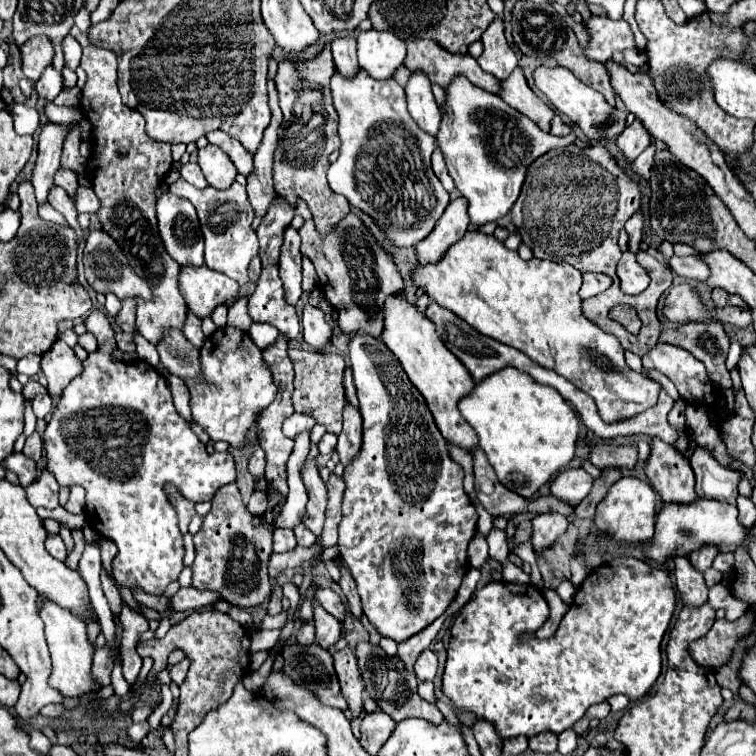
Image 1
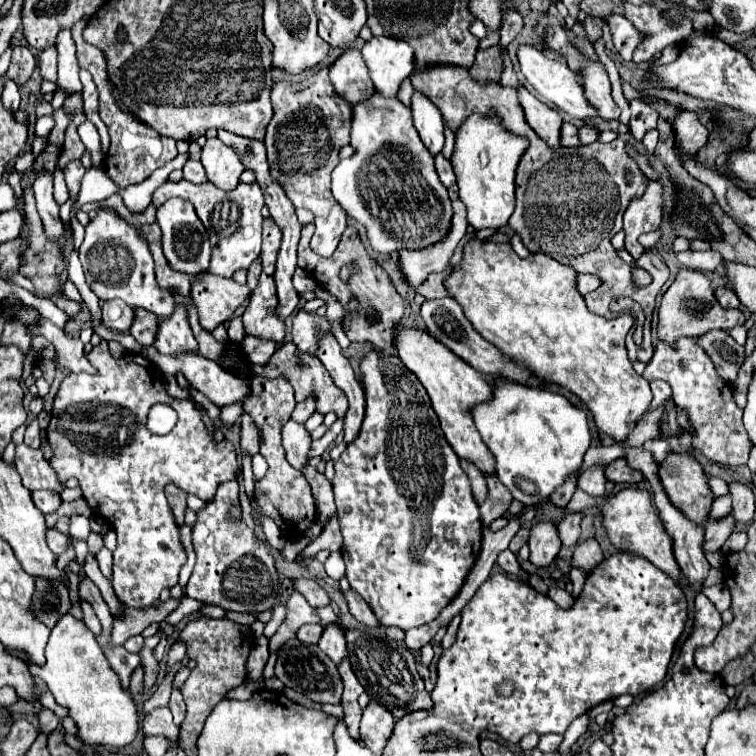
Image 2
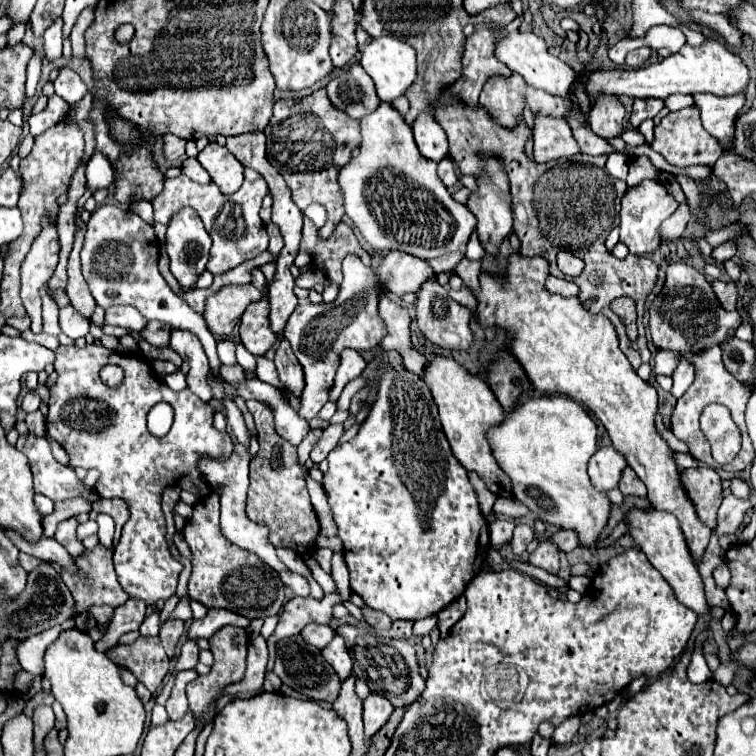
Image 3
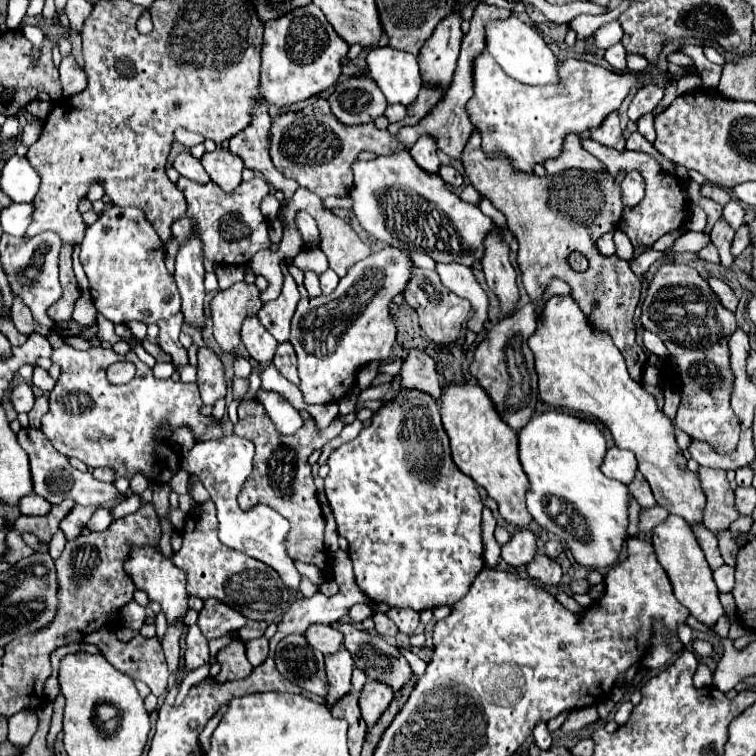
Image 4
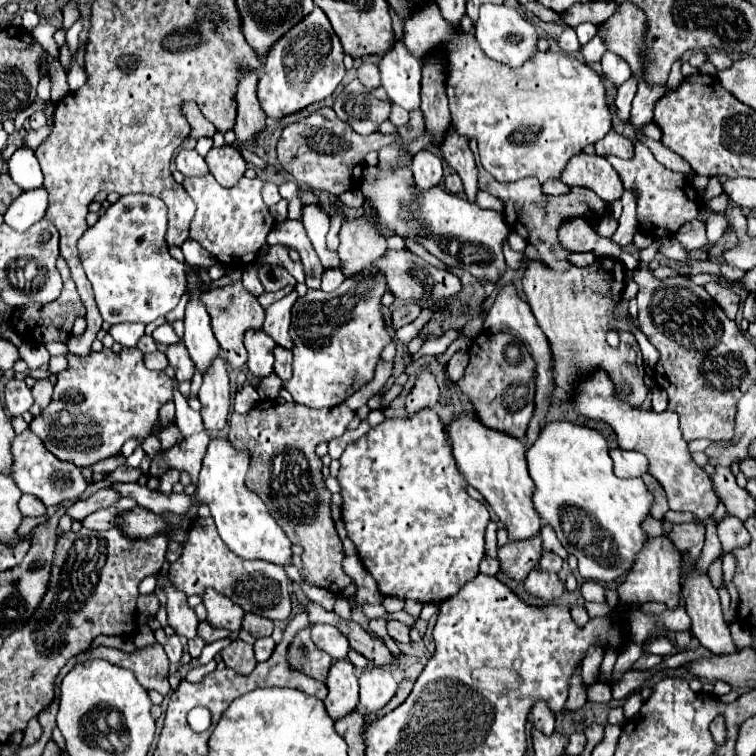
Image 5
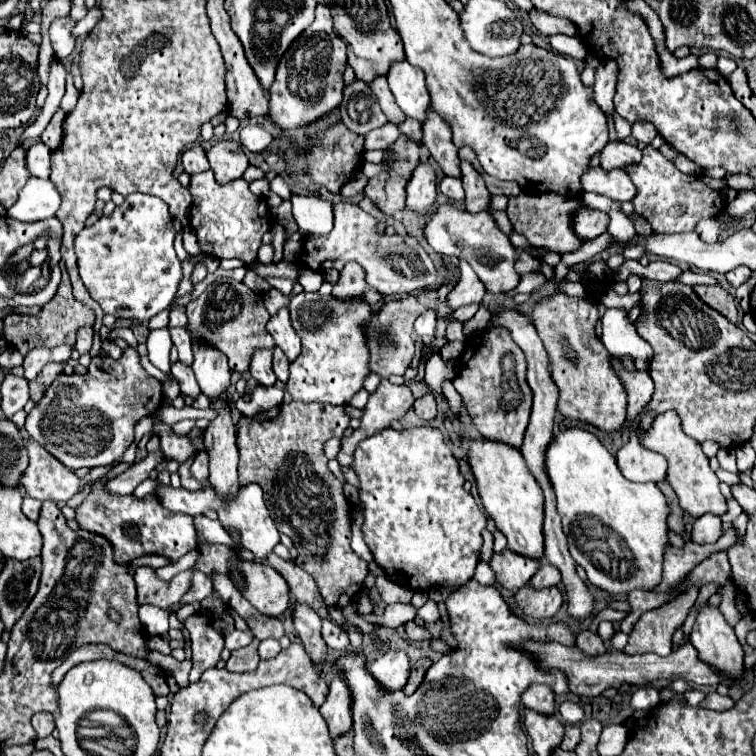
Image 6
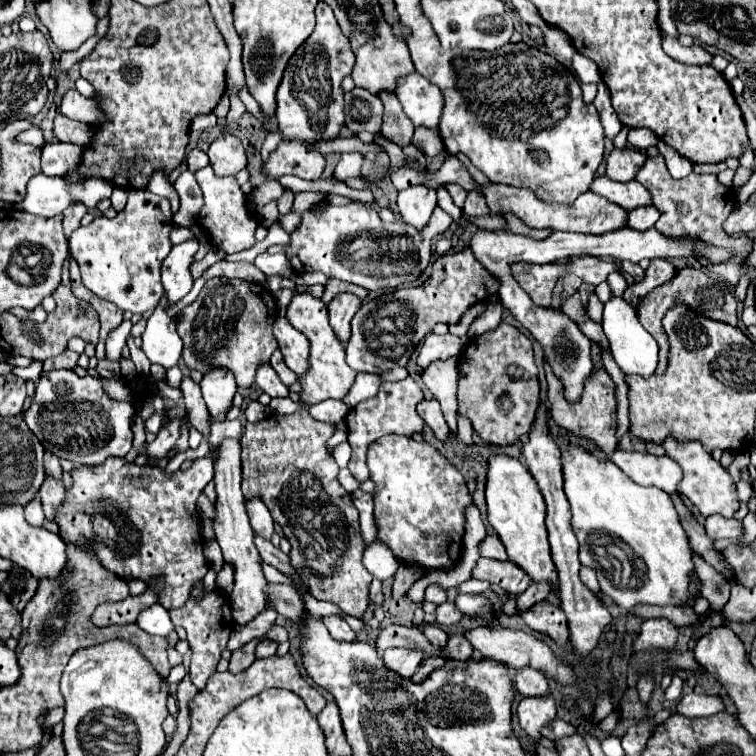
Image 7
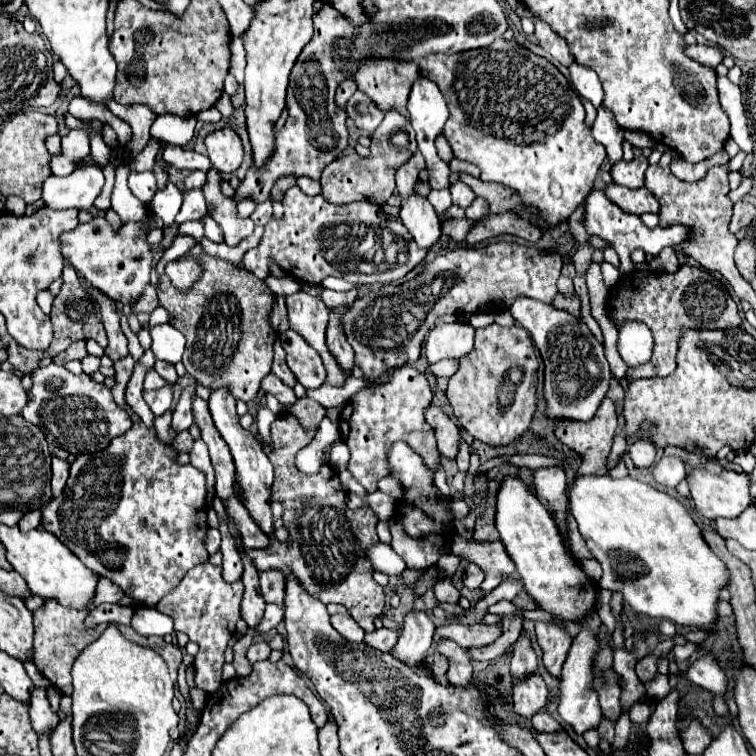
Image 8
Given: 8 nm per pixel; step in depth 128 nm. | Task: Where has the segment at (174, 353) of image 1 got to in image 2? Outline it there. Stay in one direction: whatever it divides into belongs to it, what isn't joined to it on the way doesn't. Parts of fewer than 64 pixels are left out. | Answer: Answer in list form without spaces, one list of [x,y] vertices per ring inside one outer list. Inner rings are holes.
[[[180,352],[176,356],[156,354],[152,362],[164,372],[176,376],[178,372],[190,382],[190,386],[202,392],[208,400],[218,404],[234,404],[248,392],[248,384],[242,384],[230,372],[222,372],[216,362],[200,356],[198,352]]]

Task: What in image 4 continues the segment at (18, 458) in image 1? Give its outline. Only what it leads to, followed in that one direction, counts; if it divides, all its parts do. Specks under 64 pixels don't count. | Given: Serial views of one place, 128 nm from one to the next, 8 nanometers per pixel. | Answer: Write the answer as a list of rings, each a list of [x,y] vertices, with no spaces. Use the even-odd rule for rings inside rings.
[[[22,428],[18,432],[18,442],[30,458],[30,472],[32,472],[32,480],[34,480],[34,492],[38,496],[46,498],[50,504],[60,504],[64,498],[70,498],[70,500],[74,500],[76,504],[82,504],[82,506],[100,506],[100,504],[110,504],[112,500],[124,498],[116,492],[114,484],[100,482],[90,472],[80,472],[80,470],[72,468],[68,464],[68,458],[62,456],[50,444],[50,440],[46,440],[46,436],[40,430]]]

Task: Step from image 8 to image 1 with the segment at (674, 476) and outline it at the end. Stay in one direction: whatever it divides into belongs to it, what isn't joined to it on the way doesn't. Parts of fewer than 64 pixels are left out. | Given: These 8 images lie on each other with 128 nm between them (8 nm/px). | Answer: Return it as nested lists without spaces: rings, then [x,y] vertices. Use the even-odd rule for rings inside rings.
[[[568,468],[550,480],[548,492],[576,508],[590,492],[592,482],[594,482],[594,478],[590,474],[586,474],[582,468]]]

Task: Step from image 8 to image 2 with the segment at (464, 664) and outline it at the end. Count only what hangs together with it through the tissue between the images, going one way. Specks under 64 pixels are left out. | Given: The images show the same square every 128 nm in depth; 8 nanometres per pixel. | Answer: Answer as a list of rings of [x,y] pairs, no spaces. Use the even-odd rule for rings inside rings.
[[[352,588],[344,594],[346,596],[346,602],[348,602],[348,608],[350,608],[350,614],[358,620],[358,622],[362,622],[362,624],[366,624],[366,626],[378,626],[378,620],[376,620],[376,616],[374,616],[374,612],[368,608],[368,604],[362,600],[362,596],[358,594],[358,592],[354,592]]]

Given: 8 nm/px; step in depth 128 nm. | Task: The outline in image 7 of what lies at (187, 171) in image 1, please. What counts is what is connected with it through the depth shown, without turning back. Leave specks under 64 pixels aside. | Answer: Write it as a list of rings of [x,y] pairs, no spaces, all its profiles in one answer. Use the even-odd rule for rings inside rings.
[[[194,148],[194,150],[190,150],[190,152],[188,152],[186,162],[188,162],[188,170],[190,170],[190,172],[196,172],[196,170],[200,170],[200,168],[208,166],[208,156],[206,156],[202,150]]]

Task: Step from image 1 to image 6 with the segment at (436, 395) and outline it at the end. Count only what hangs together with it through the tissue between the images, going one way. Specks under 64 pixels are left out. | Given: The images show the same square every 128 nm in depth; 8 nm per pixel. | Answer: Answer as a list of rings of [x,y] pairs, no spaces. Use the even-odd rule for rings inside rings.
[[[486,438],[470,440],[468,466],[476,480],[480,500],[488,516],[496,522],[498,530],[506,536],[508,548],[530,558],[542,558],[544,554],[544,538],[542,538],[544,496],[542,496],[540,484],[526,468],[526,462],[520,450],[510,444],[494,442]]]

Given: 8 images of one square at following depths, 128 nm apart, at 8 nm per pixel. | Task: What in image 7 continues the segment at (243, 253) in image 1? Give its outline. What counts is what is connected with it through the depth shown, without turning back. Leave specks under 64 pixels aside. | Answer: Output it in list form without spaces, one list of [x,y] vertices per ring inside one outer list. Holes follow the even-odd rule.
[[[212,166],[198,170],[194,176],[204,192],[204,206],[200,208],[196,222],[206,230],[212,248],[220,248],[226,254],[236,254],[236,252],[252,248],[256,244],[254,232],[260,226],[260,222],[258,222],[256,212],[250,208],[248,196],[242,192],[236,178],[234,176],[220,178],[212,172]],[[260,254],[256,256],[254,264],[266,274],[266,276],[272,276],[272,274],[280,274],[280,276],[290,276],[290,274],[282,274],[286,268],[288,268],[288,258],[284,254]]]

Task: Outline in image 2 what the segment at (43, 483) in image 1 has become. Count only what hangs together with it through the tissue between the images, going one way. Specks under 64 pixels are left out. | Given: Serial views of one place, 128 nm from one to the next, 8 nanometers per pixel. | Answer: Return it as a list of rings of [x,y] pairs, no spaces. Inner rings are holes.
[[[36,490],[36,492],[32,492],[32,500],[44,514],[54,512],[62,504],[60,496],[54,490]]]

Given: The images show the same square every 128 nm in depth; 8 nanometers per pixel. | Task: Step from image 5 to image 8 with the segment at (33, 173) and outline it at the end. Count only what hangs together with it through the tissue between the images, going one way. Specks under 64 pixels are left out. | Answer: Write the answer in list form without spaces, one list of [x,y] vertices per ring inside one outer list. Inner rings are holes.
[[[70,130],[62,138],[60,154],[54,154],[50,158],[50,172],[54,176],[68,176],[88,156],[90,156],[90,138],[80,130]]]

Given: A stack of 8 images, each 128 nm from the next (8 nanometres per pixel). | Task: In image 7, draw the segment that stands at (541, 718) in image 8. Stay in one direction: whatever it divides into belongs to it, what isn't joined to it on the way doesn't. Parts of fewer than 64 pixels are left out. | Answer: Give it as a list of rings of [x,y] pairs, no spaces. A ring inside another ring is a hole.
[[[558,718],[542,730],[542,736],[548,740],[554,740],[554,742],[560,738],[566,738],[566,736],[574,736],[574,734],[576,734],[576,728],[564,720],[558,720]]]

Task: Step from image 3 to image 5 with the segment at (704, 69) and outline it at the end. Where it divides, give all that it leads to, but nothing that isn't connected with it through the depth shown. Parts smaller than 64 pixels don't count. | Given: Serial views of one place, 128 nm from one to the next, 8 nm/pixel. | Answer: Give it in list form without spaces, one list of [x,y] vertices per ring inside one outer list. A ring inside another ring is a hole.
[[[434,2],[426,4],[422,12],[416,12],[404,24],[404,44],[406,48],[422,60],[428,52],[444,48],[448,54],[448,78],[446,94],[450,100],[452,124],[462,136],[476,138],[480,150],[482,166],[502,182],[516,182],[528,176],[546,182],[548,178],[558,178],[566,160],[572,154],[582,152],[584,146],[594,144],[612,128],[612,110],[606,102],[606,86],[600,74],[596,74],[588,64],[578,62],[566,52],[540,52],[522,68],[510,68],[486,56],[474,36],[456,32],[440,14]]]

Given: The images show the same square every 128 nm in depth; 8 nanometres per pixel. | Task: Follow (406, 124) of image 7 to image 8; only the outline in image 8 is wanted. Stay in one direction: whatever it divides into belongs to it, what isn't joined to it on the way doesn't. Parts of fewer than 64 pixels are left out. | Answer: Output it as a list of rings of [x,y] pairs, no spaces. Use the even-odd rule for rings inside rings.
[[[390,108],[382,124],[372,134],[368,158],[362,158],[356,152],[352,152],[342,158],[336,158],[332,164],[328,164],[328,168],[324,168],[320,178],[322,196],[332,204],[348,204],[354,200],[370,200],[374,204],[386,202],[396,188],[394,170],[400,164],[404,164],[414,152],[416,152],[416,138],[410,120],[402,116],[398,110]]]

